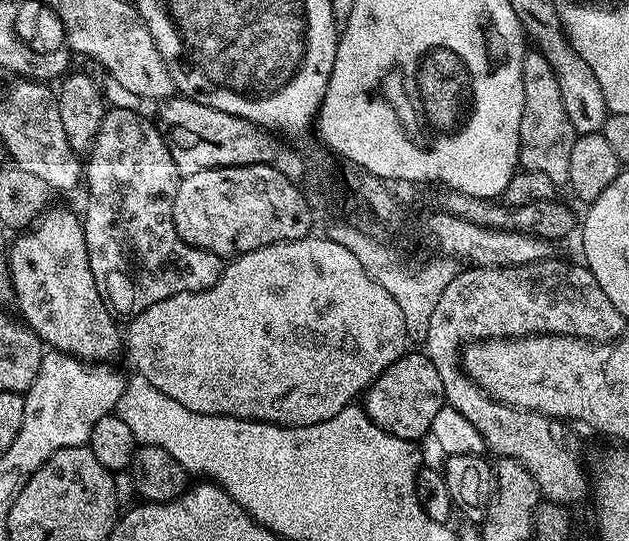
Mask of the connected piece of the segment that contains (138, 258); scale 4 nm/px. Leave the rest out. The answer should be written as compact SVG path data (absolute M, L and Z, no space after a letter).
M111 107L106 113L104 122L100 122L100 130L94 139L94 145L90 147L84 160L84 184L85 187L90 187L90 193L86 196L86 216L84 212L81 221L84 230L84 242L88 250L88 266L92 266L92 278L96 282L96 290L100 294L100 298L111 313L118 318L121 318L121 316L126 316L125 318L139 316L141 312L148 310L148 306L156 306L156 302L164 302L164 298L172 298L176 294L199 292L205 288L210 288L220 278L224 267L223 257L212 254L208 250L200 250L196 246L184 242L184 238L180 238L180 234L176 234L174 203L176 202L176 190L180 179L178 167L176 162L172 162L172 154L168 150L164 138L158 132L157 123L153 119L145 120L142 115L141 111L133 112L127 108Z

